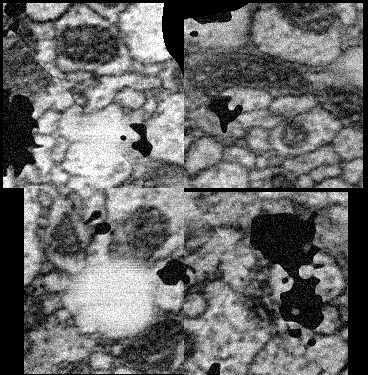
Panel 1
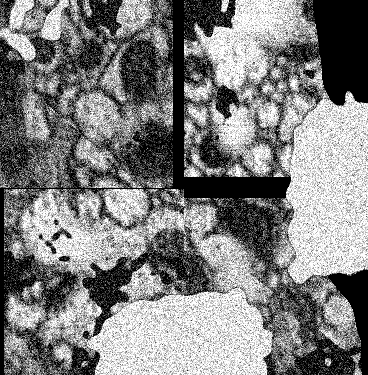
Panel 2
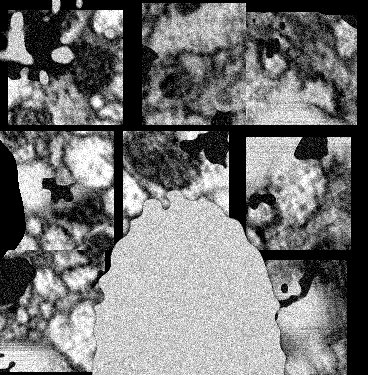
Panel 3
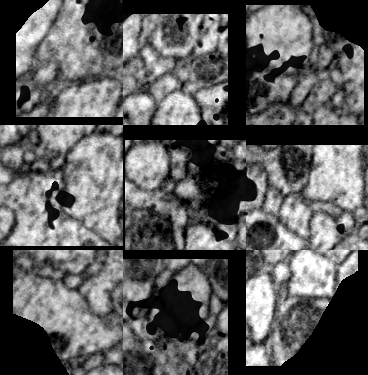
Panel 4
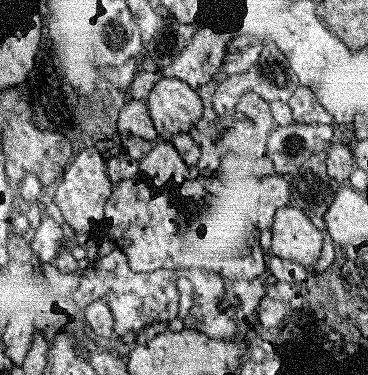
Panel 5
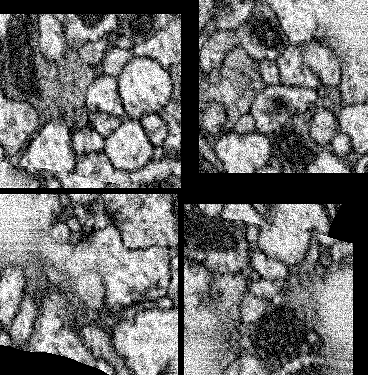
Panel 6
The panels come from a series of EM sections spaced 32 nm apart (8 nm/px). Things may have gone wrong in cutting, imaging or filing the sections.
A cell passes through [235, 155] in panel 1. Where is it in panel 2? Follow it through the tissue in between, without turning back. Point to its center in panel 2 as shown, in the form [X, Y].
[64, 104]

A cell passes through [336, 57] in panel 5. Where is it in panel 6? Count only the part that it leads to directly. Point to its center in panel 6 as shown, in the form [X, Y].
[306, 13]

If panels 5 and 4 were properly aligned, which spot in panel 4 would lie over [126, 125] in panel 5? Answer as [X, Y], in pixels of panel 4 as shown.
[128, 108]

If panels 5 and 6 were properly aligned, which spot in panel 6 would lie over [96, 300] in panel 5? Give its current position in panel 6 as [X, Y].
[88, 273]

